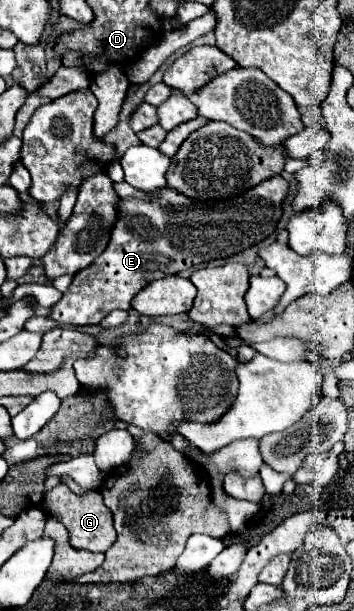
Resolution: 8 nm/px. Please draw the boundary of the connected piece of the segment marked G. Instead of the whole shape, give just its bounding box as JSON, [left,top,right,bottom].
[39,482,115,552]

